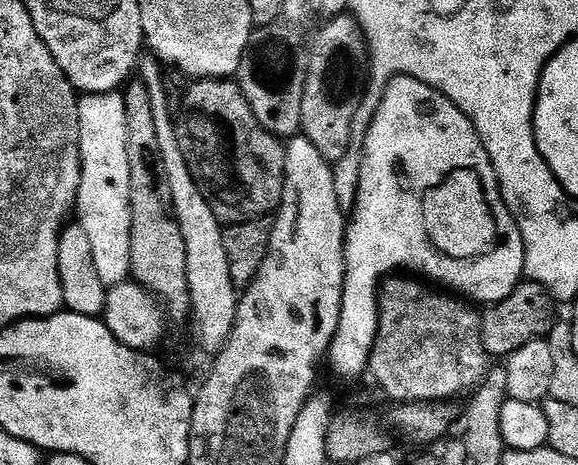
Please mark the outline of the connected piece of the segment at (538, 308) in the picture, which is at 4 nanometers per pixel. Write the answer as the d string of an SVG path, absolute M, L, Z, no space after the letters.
M521 281L519 286L512 289L510 296L506 296L506 300L491 303L485 309L488 311L483 311L480 327L484 347L493 359L504 360L531 341L547 339L558 321L556 309L557 303L545 286L537 282Z

